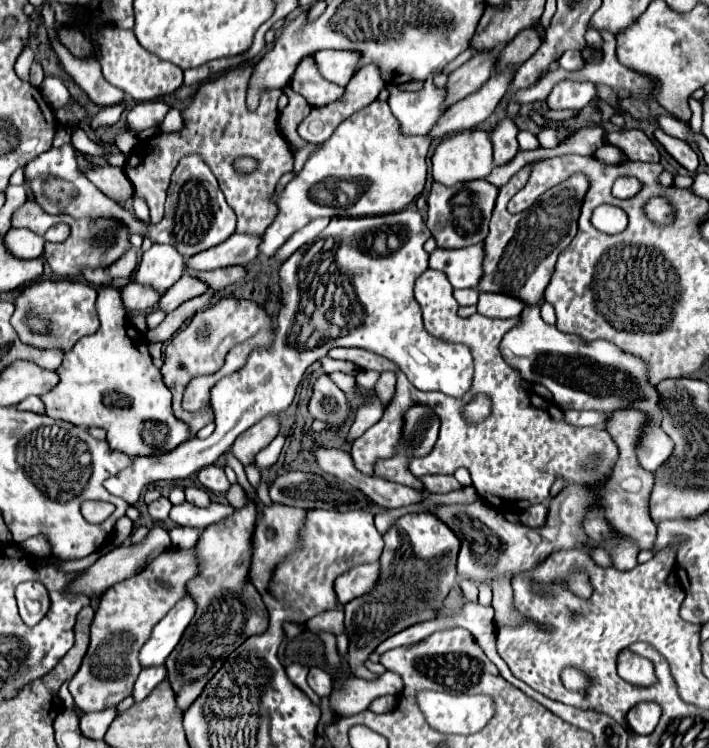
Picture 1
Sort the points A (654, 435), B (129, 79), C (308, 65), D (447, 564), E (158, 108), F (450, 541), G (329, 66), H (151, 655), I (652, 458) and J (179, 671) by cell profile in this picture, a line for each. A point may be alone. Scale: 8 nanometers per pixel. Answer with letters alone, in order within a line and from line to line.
A I
B
C
D F
E
G
H
J

